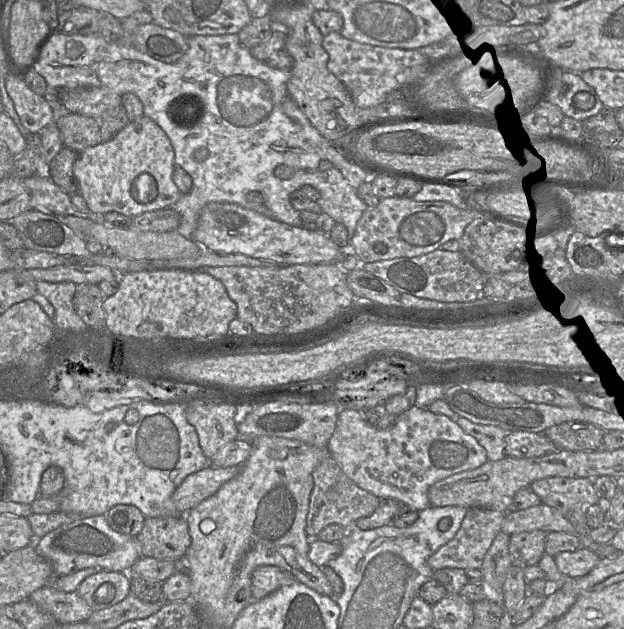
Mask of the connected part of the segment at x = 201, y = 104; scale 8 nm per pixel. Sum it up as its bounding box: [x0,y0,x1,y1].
[34,31,368,242]

